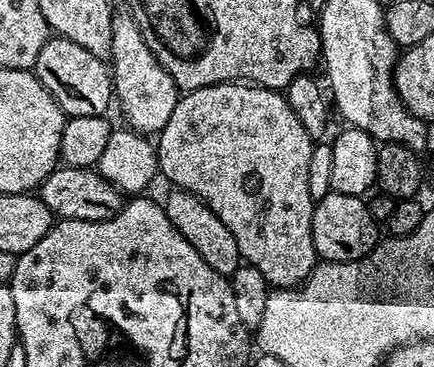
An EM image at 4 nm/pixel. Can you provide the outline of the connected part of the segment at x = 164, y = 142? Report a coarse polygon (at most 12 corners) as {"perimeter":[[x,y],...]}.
{"perimeter":[[188,90],[155,137],[273,289],[319,263],[284,92]]}

